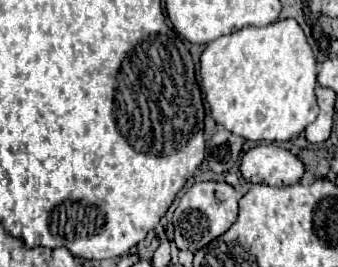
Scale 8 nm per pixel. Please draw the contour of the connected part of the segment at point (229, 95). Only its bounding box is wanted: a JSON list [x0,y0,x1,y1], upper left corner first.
[201,18,317,142]

